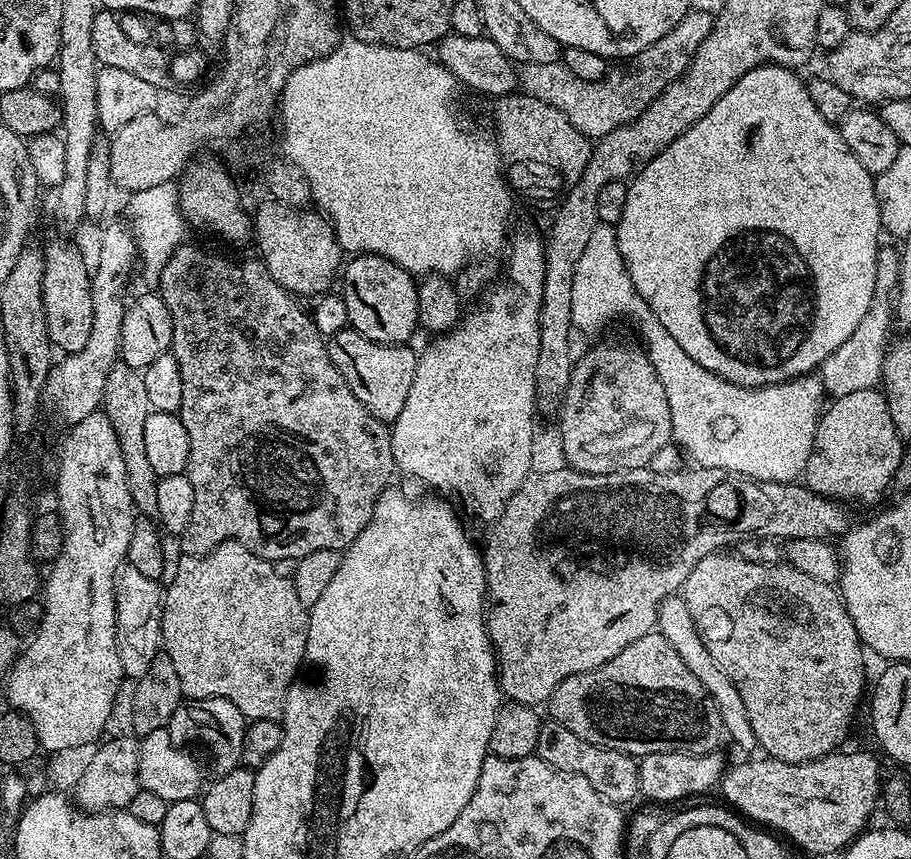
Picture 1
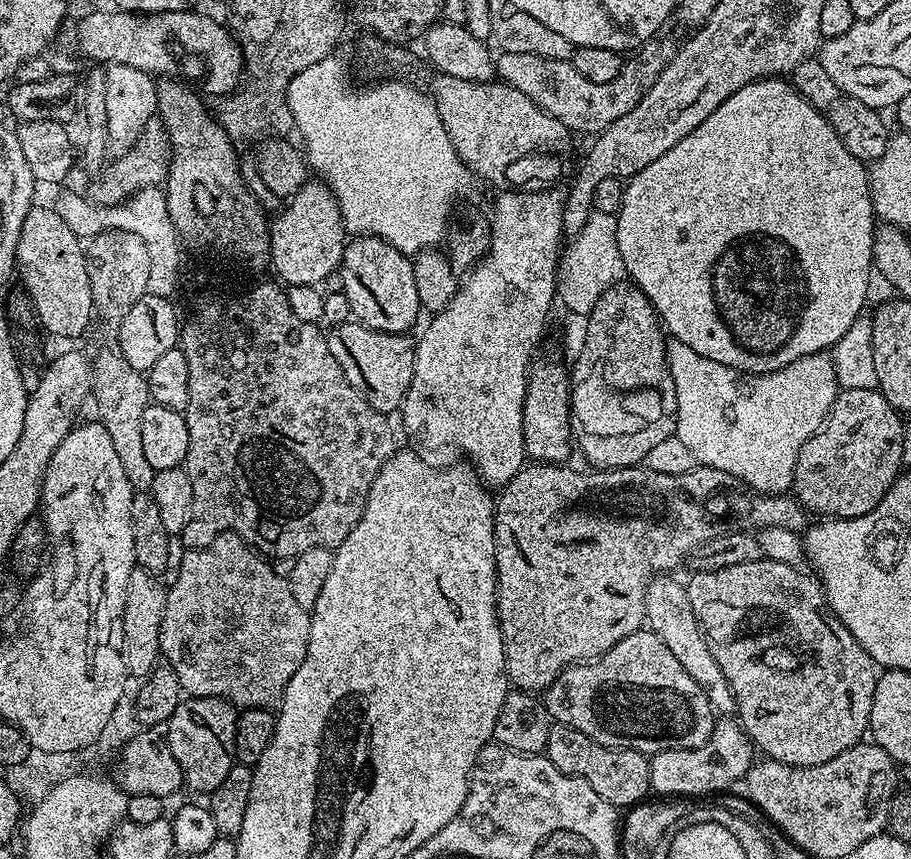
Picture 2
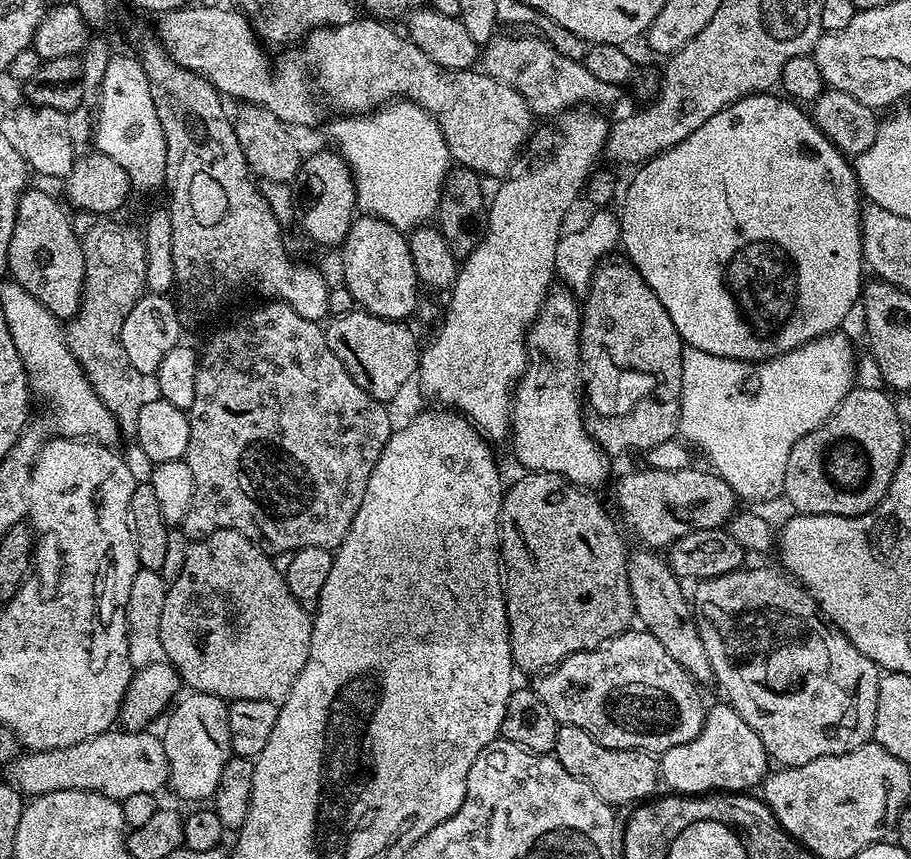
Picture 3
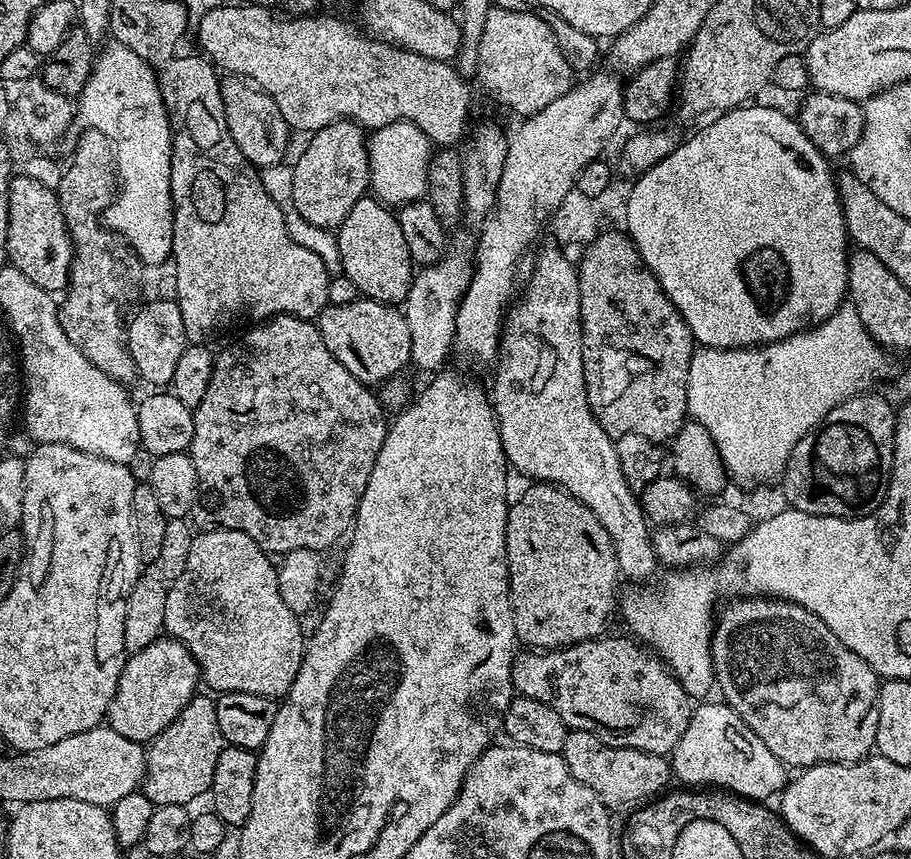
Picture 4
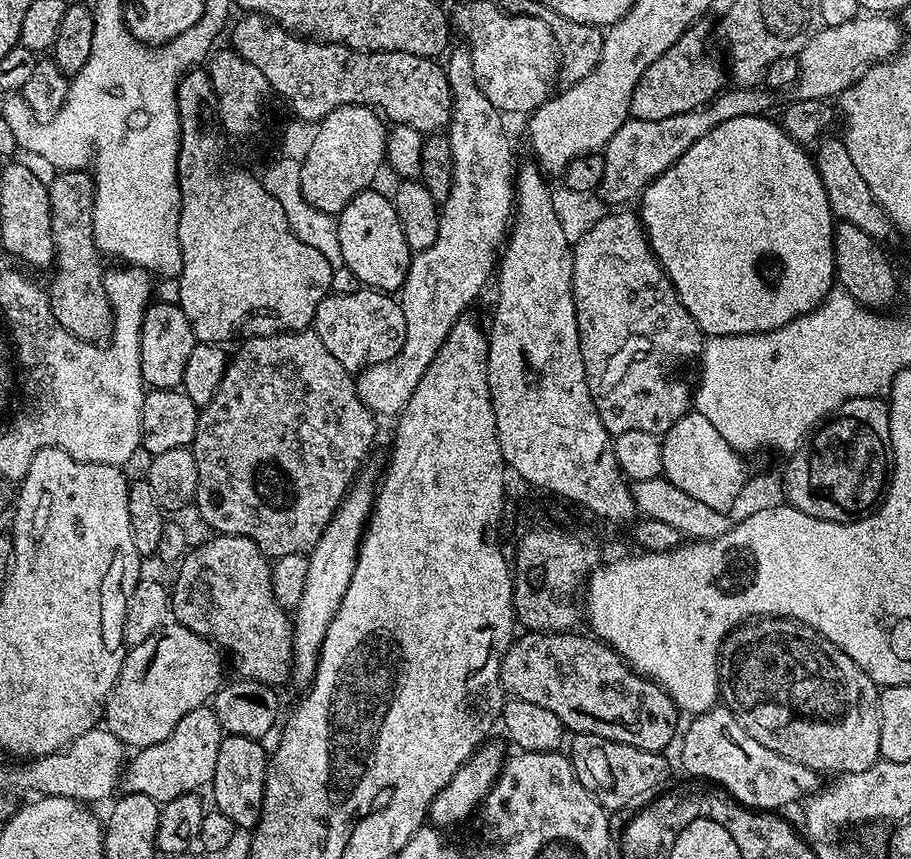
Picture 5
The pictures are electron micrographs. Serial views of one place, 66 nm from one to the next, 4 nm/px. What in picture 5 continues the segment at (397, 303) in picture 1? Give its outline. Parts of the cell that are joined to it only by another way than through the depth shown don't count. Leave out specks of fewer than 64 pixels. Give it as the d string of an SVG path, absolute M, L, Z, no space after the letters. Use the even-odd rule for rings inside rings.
M376 191L354 194L354 198L350 198L350 202L338 213L338 243L344 259L343 267L354 270L363 287L396 294L406 282L414 253L402 234L402 222L398 222L398 214L391 199Z

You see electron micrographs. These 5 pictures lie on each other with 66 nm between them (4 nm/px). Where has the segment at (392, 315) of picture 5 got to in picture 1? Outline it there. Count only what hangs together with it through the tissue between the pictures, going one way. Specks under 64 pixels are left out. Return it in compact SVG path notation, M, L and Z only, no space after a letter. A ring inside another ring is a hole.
M350 326L338 334L327 337L328 353L342 378L346 378L346 386L354 390L358 402L374 414L374 418L391 422L402 414L402 406L406 406L406 397L410 395L410 382L414 382L414 370L418 359L417 353L411 352L408 344L379 344L362 334L358 334Z

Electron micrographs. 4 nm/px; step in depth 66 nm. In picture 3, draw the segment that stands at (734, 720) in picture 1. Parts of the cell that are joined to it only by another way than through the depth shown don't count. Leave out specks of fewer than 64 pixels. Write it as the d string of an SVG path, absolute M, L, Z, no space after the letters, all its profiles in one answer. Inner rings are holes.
M652 550L643 551L633 551L628 558L628 585L636 607L635 619L641 620L646 631L666 646L666 654L670 654L678 666L685 668L697 685L711 685L714 677L710 658L706 658L706 646L700 637L700 629L696 627L695 619L690 618L690 600L684 597L685 585L680 577L673 574L663 555Z

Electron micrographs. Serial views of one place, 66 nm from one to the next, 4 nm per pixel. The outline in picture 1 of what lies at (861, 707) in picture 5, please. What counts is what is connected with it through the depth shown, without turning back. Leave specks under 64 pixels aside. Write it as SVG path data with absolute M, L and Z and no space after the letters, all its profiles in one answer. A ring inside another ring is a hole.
M717 550L702 558L690 570L682 589L690 618L694 618L706 650L730 674L730 682L738 686L738 694L742 694L746 714L750 714L750 724L754 726L756 743L768 751L765 753L771 759L801 764L831 756L843 745L840 743L856 716L856 707L866 696L866 652L843 598L833 585L818 582L818 578L802 574L802 570L787 562L759 564L739 554L728 554Z

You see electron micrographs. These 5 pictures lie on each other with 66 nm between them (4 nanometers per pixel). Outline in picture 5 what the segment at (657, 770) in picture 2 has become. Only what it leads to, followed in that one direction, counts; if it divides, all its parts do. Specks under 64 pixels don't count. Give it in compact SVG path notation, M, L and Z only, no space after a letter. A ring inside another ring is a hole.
M717 706L711 708L709 712L701 712L692 720L682 732L680 744L680 760L684 763L684 768L692 776L701 776L704 780L713 780L713 785L724 789L729 796L735 798L740 804L748 808L757 810L784 810L787 804L792 804L795 800L803 801L805 798L817 791L822 784L821 773L810 770L790 758L782 758L774 750L762 746L758 738L754 738L750 733L740 725L740 719L737 718L727 706Z

